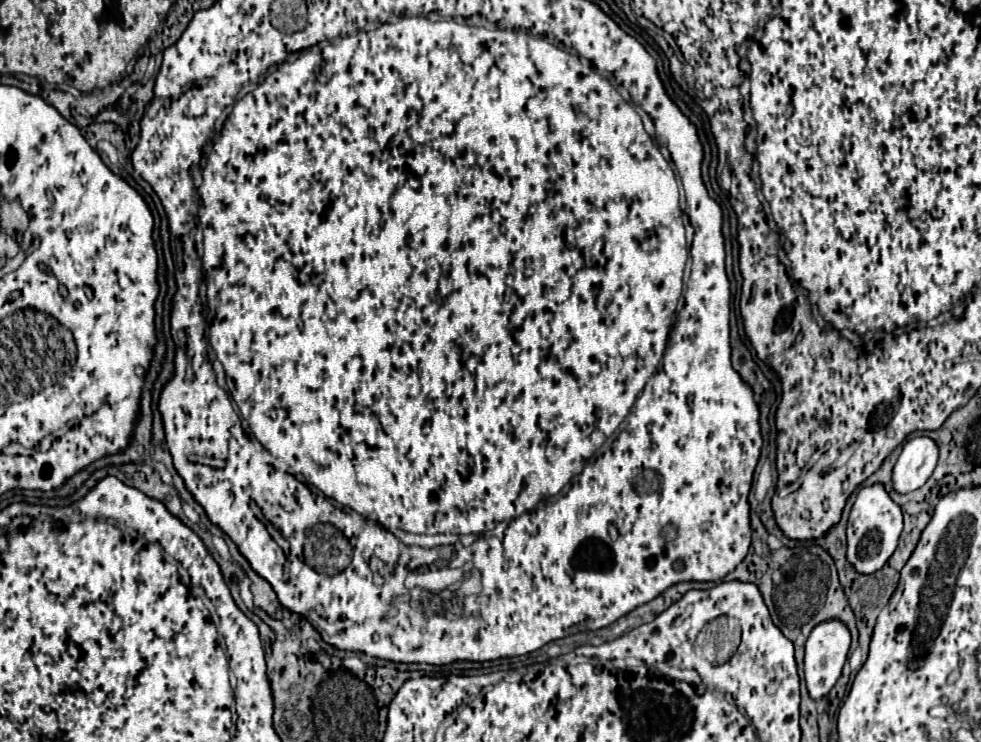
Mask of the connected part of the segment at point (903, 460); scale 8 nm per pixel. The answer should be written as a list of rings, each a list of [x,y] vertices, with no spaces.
[[[926,436],[912,438],[904,444],[892,470],[892,488],[898,494],[908,494],[926,484],[938,462],[938,446]]]

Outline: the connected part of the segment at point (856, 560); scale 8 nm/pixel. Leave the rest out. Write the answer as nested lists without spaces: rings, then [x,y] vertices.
[[[882,484],[860,488],[858,498],[852,506],[848,530],[846,530],[846,558],[858,574],[874,574],[880,570],[898,546],[902,532],[902,510],[886,494]]]

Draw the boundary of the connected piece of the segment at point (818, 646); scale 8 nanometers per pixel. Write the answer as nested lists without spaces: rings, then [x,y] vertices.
[[[826,620],[826,622],[818,624],[812,630],[812,634],[810,634],[808,642],[806,642],[806,658],[804,658],[804,674],[806,676],[804,678],[806,678],[808,694],[810,694],[810,698],[814,702],[824,698],[834,688],[836,680],[842,674],[848,648],[850,648],[850,632],[848,632],[848,628],[842,622]]]

